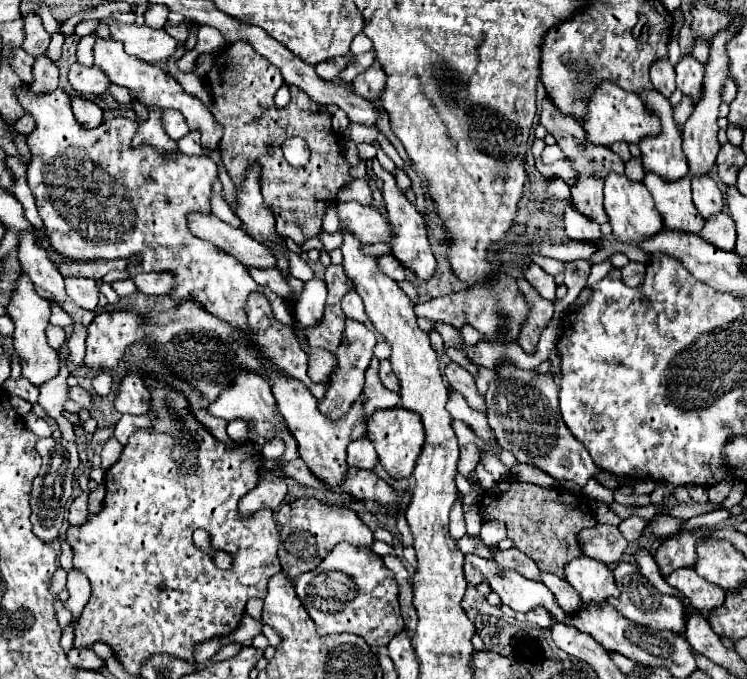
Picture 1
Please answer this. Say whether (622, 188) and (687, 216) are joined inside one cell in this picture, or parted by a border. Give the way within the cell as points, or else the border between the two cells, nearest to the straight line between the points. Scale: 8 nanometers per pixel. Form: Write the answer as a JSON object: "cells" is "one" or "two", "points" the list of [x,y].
{"cells":"two","points":[[643,181],[653,197],[654,207],[661,215],[663,229]]}

